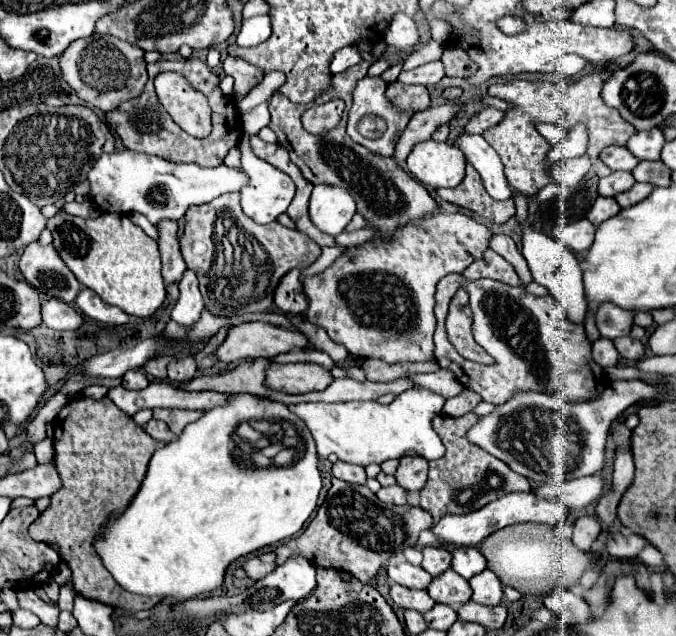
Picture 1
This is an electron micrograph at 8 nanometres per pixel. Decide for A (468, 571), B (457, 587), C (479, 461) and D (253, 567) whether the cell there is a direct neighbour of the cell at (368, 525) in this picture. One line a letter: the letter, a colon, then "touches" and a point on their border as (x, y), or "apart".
A: apart
B: apart
C: touches (427, 512)
D: touches (274, 559)

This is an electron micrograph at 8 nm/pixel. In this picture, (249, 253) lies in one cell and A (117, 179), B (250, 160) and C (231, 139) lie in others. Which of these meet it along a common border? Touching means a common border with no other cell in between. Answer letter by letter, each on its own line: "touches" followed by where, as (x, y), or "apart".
A: touches (209, 201)
B: touches (249, 217)
C: apart

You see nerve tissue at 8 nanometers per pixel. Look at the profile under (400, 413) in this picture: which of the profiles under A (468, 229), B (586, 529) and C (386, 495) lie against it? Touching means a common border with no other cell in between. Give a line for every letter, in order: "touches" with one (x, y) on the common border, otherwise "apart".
A: apart
B: apart
C: apart

